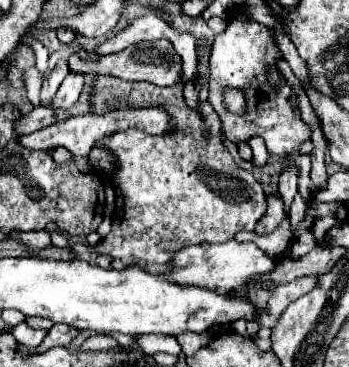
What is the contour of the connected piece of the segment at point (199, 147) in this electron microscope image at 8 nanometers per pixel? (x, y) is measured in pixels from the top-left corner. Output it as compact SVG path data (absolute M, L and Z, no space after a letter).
M101 75L93 81L93 93L89 99L89 107L93 115L105 115L113 111L119 101L127 101L131 109L159 107L171 117L171 129L163 135L149 135L141 129L129 129L115 135L107 135L99 139L95 147L107 149L117 157L111 183L115 187L115 209L113 209L113 229L101 239L97 251L101 255L113 257L113 267L123 269L129 265L139 265L143 271L151 275L161 275L169 271L171 265L165 265L175 251L187 245L207 243L223 243L235 237L237 231L253 231L257 221L263 217L267 209L267 199L261 183L247 171L239 169L229 155L223 139L219 115L207 101L199 101L197 109L187 107L183 99L183 85L175 83L171 87L157 87L147 81L123 81L113 75Z

